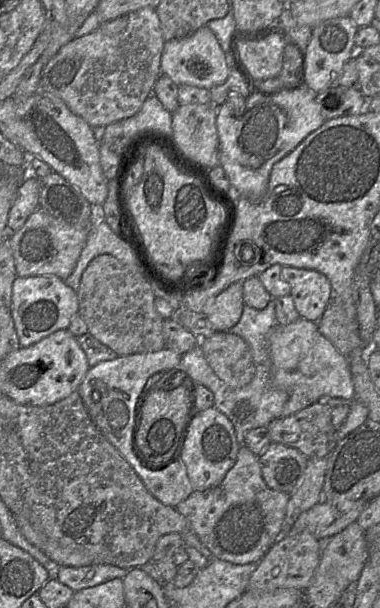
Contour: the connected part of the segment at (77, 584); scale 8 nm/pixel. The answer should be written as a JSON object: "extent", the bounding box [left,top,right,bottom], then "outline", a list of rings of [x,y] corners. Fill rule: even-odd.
{"extent":[57,564,129,592],"outline":[[[96,564],[81,567],[60,566],[57,580],[74,592],[94,587],[115,578],[124,579],[129,570],[113,565]]]}

